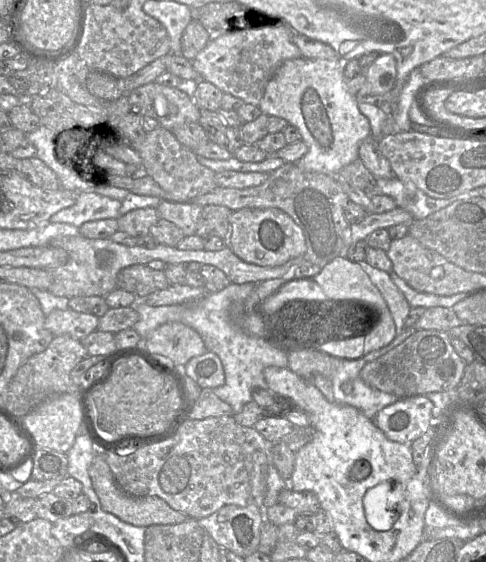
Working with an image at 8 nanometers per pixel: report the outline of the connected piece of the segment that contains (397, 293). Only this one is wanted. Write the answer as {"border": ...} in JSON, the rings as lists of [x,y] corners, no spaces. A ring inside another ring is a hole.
{"border":[[[366,261],[359,262],[359,265],[386,301],[395,323],[395,334],[396,336],[400,335],[403,331],[404,322],[412,307],[406,300],[404,294],[392,282],[389,273],[370,266]]]}

